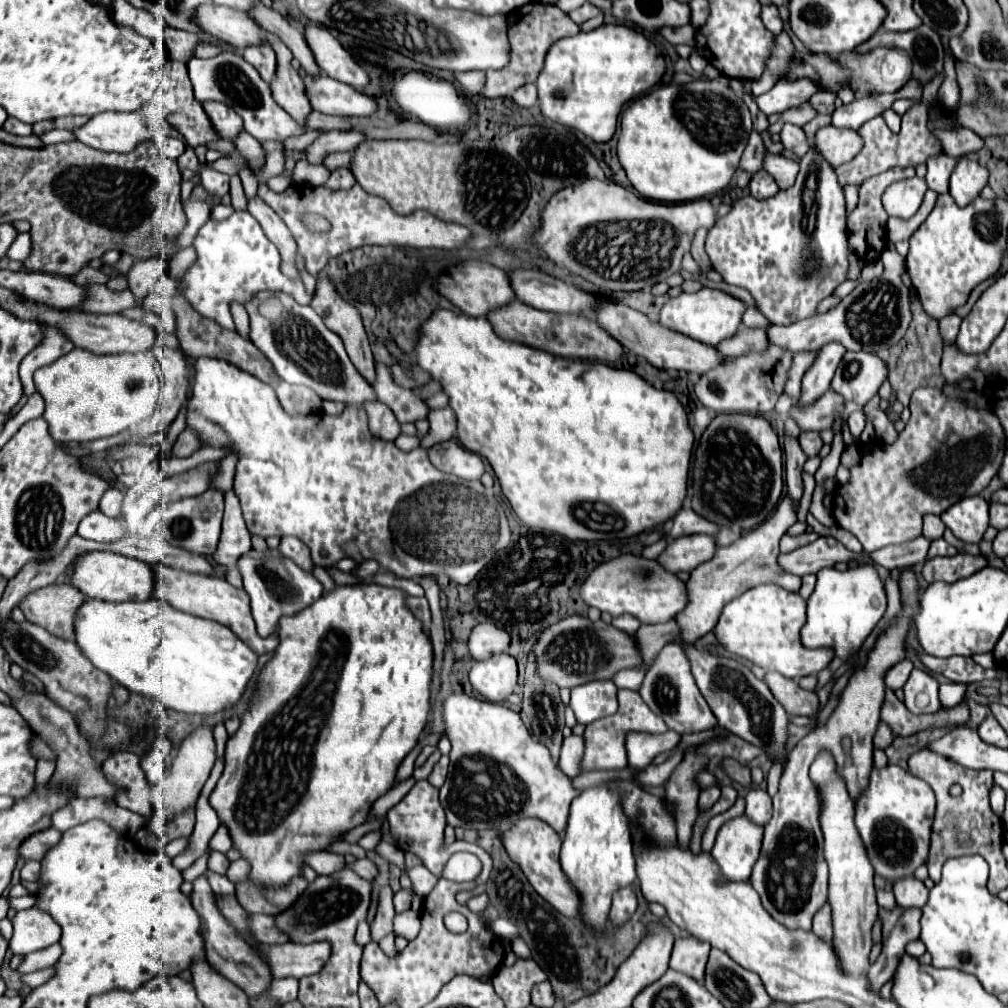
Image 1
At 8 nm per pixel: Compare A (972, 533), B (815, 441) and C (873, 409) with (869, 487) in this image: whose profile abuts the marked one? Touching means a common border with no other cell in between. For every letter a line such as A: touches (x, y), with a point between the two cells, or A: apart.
A: touches (958, 501)
B: apart
C: touches (887, 442)

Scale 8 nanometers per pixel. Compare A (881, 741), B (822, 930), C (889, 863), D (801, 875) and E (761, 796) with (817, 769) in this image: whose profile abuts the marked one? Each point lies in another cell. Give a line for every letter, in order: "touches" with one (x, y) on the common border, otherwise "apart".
A: apart
B: touches (831, 919)
C: touches (862, 839)
D: touches (820, 805)
E: apart

